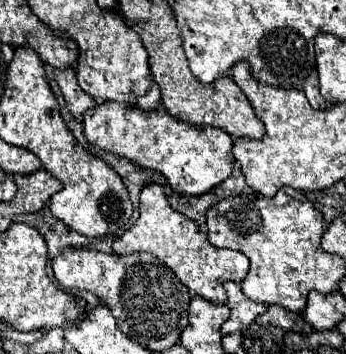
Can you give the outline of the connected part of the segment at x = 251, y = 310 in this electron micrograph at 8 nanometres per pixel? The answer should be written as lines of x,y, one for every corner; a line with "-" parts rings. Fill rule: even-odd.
228,281
228,283
224,283
224,289
226,289
226,295
228,295
230,317
222,325
222,335
230,335
230,333
236,333
238,329
248,327
260,313
266,311
266,305
254,303
248,297
244,297
238,283

